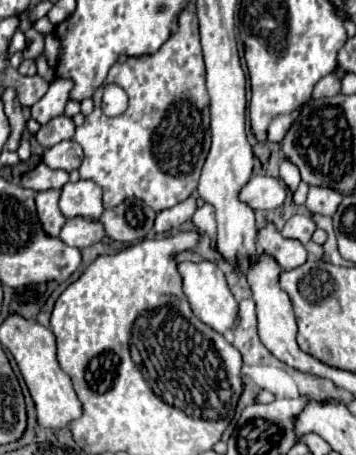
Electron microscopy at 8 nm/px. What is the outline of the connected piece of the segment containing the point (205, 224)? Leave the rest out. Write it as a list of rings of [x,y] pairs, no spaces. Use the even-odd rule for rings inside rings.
[[[204,204],[202,208],[198,208],[198,210],[194,212],[192,222],[194,222],[202,232],[206,232],[206,234],[212,238],[212,244],[214,244],[216,218],[214,218],[214,208],[212,208],[212,204]]]

